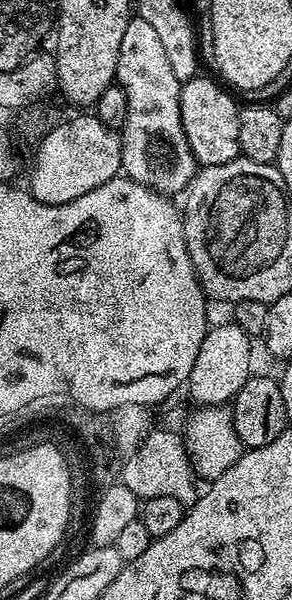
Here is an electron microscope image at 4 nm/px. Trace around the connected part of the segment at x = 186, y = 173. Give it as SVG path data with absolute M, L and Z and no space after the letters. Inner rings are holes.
M134 16L131 17L128 28L124 28L124 40L120 40L120 56L116 64L116 82L122 87L124 96L128 96L128 112L120 128L121 173L131 178L133 182L154 190L157 194L175 196L174 194L180 193L181 195L193 182L200 167L188 144L188 136L184 136L184 124L180 120L179 80L172 72L172 64L168 64L168 55L160 45L160 39L156 36L152 24L148 24L148 20Z

